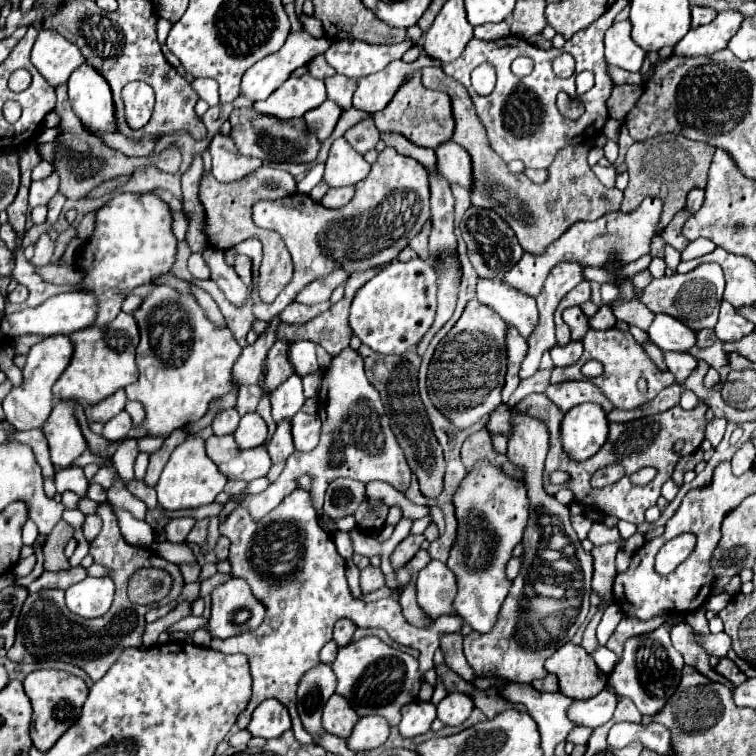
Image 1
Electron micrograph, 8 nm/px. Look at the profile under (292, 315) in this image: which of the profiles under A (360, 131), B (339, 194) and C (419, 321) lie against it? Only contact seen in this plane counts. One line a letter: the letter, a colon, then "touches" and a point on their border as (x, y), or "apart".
A: apart
B: apart
C: apart

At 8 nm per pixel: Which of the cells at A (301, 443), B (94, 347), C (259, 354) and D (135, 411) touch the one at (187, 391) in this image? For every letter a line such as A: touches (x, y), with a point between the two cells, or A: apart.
A: apart
B: touches (135, 351)
C: touches (232, 368)
D: touches (143, 408)

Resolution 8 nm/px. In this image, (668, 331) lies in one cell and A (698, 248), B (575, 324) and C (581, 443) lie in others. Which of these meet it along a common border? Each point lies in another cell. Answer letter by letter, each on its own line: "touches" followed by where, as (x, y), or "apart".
A: apart
B: apart
C: apart

